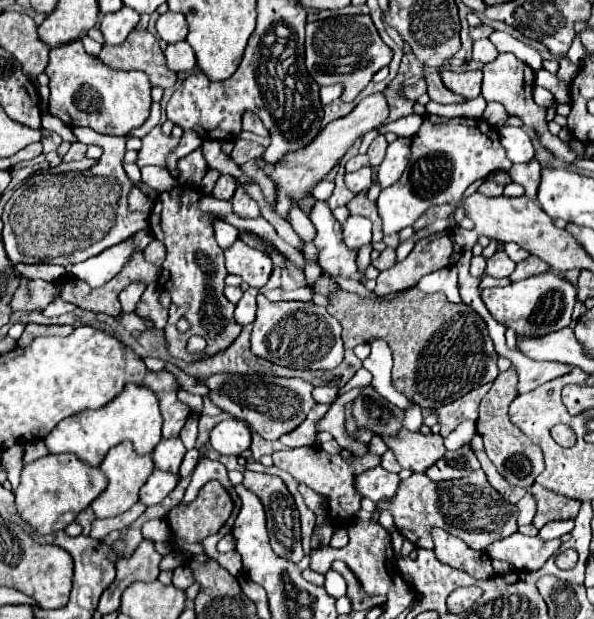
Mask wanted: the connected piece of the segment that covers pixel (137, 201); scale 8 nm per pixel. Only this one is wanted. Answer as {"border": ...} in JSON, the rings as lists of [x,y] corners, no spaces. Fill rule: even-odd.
{"border":[[[130,189],[130,193],[128,193],[128,207],[132,209],[132,211],[144,211],[144,213],[148,213],[150,209],[148,209],[148,199],[146,199],[146,195],[140,191],[140,189]]]}

